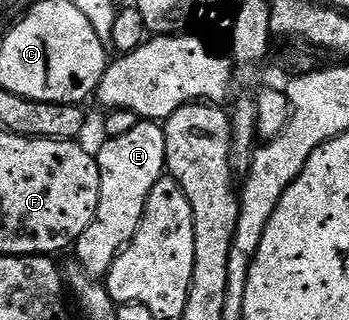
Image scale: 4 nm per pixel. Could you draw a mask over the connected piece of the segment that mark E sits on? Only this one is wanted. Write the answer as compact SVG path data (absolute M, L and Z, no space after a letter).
M140 119L134 127L121 131L116 137L108 137L105 142L100 153L95 154L100 168L100 202L96 220L86 227L74 246L75 264L93 279L107 278L110 267L114 267L114 259L118 259L120 252L134 239L142 223L150 191L154 191L154 183L158 183L166 173L163 124Z

